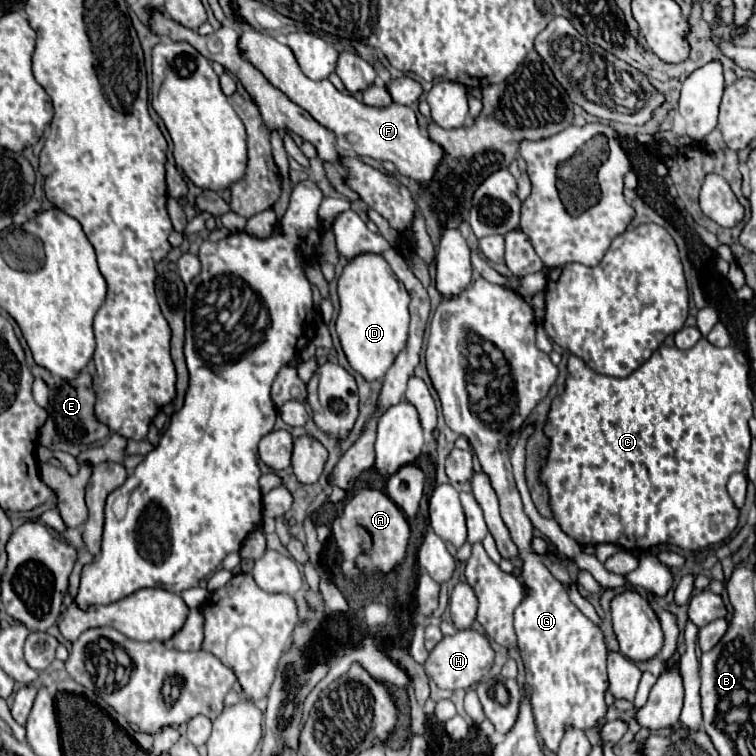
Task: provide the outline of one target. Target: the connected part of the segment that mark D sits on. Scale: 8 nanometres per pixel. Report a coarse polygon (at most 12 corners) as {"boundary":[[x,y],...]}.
{"boundary":[[383,255],[337,283],[349,365],[379,379],[405,347],[409,293]]}

